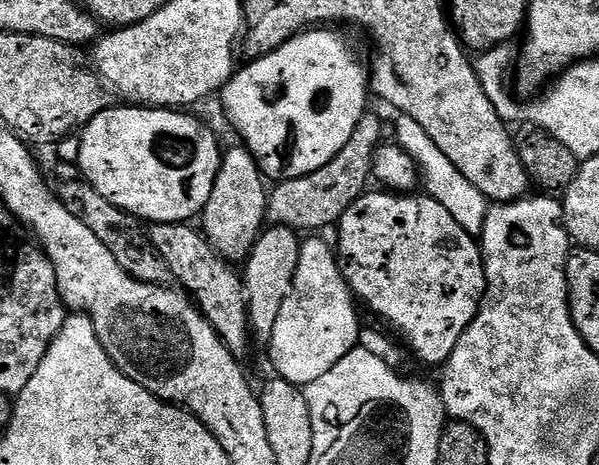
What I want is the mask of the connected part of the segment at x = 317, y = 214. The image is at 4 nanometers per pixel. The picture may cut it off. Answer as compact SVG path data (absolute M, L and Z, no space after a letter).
M373 111L365 112L360 123L355 127L347 147L324 165L319 171L311 171L311 175L303 175L299 179L282 181L272 186L269 195L267 217L273 225L282 225L294 231L321 231L336 226L341 216L366 192L368 181L371 181L373 159L377 155L380 141L380 125L382 118L376 117Z

